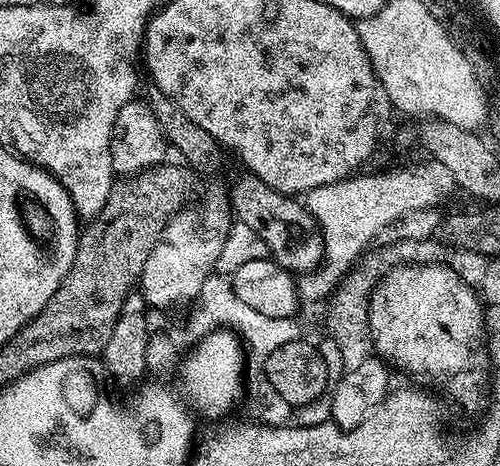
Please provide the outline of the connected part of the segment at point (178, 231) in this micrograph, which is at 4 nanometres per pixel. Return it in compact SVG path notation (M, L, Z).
M223 192L222 194L212 193L204 198L198 206L192 207L185 207L174 213L173 217L166 223L155 248L152 249L152 253L149 254L148 261L145 262L138 287L146 300L147 306L151 308L172 307L184 302L184 304L190 303L200 291L205 279L213 274L213 271L217 268L224 240L234 222L230 210L229 196Z

